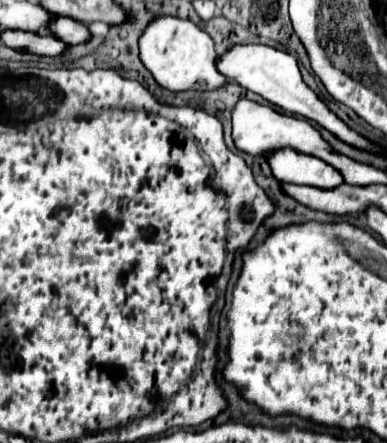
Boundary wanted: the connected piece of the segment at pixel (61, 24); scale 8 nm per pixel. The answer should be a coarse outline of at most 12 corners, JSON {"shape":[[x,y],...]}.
{"shape":[[60,16],[50,34],[66,44],[84,44],[92,38],[84,22]]}

